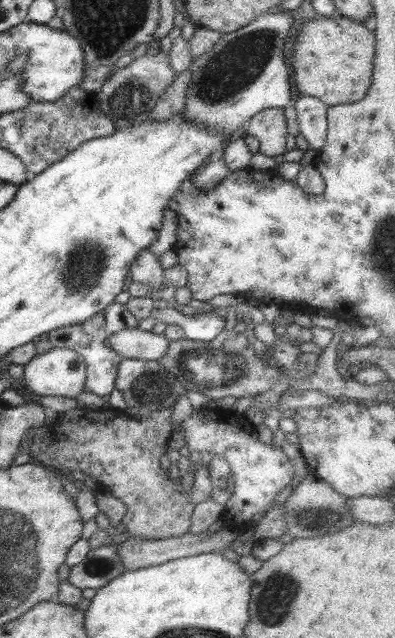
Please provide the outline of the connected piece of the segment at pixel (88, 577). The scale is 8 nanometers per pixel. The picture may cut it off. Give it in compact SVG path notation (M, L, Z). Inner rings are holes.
M116 544L89 550L77 565L70 568L67 582L77 589L96 589L107 585L126 569L121 563Z

